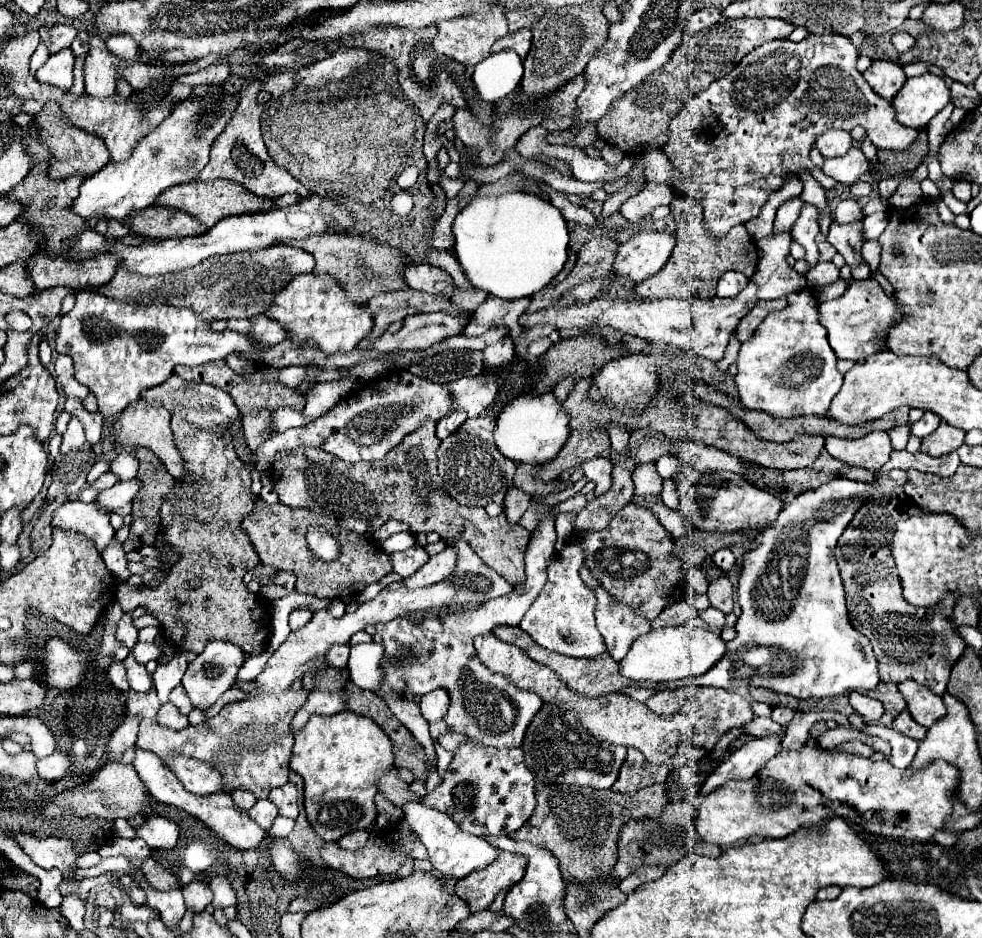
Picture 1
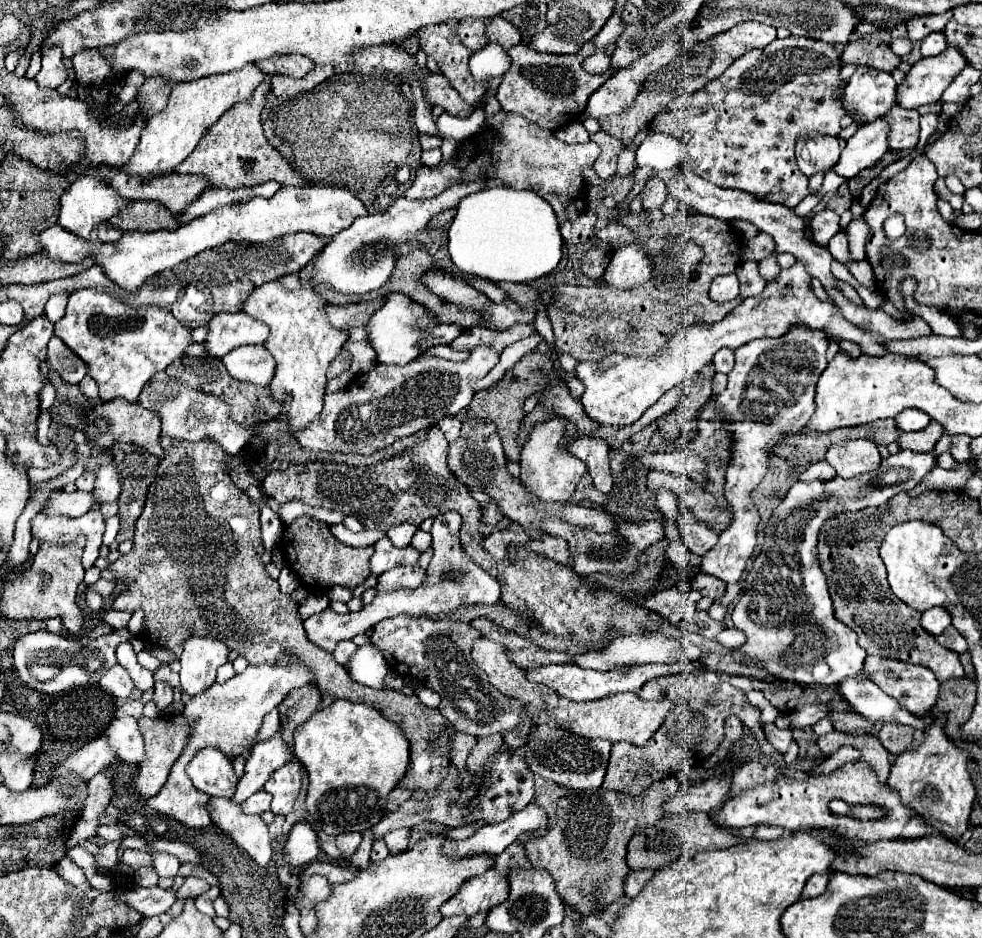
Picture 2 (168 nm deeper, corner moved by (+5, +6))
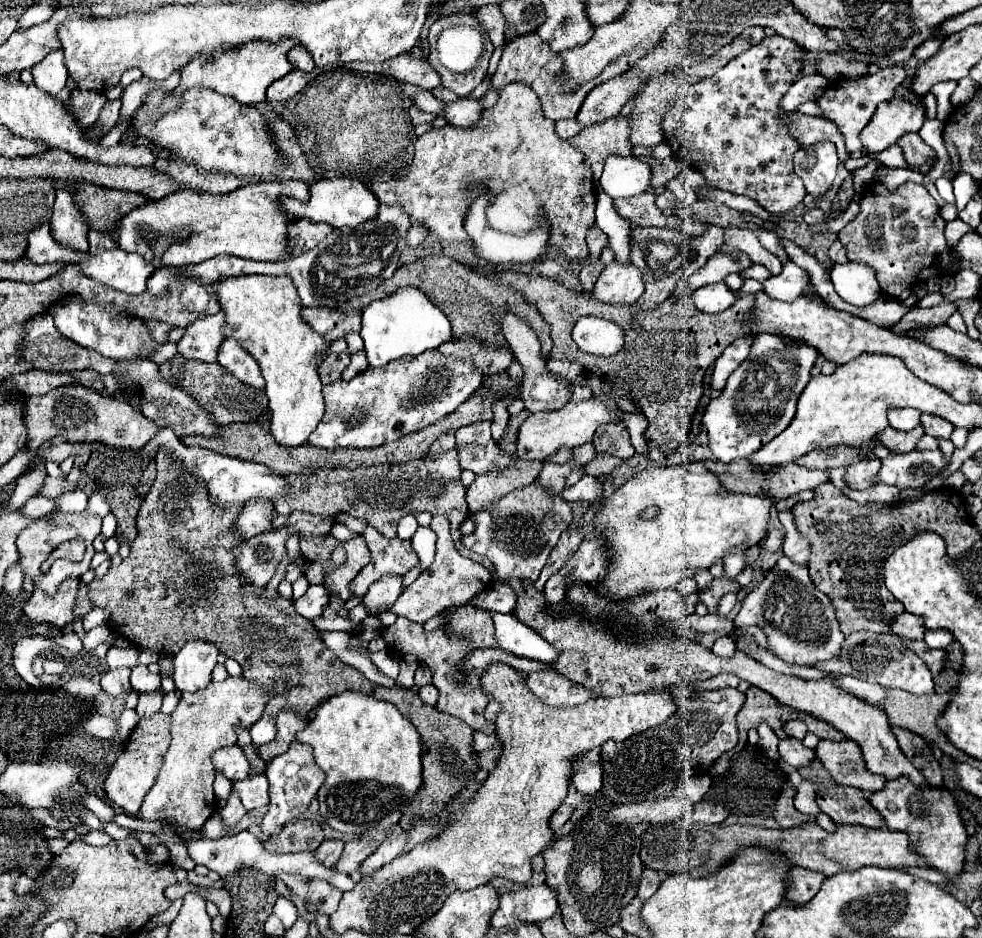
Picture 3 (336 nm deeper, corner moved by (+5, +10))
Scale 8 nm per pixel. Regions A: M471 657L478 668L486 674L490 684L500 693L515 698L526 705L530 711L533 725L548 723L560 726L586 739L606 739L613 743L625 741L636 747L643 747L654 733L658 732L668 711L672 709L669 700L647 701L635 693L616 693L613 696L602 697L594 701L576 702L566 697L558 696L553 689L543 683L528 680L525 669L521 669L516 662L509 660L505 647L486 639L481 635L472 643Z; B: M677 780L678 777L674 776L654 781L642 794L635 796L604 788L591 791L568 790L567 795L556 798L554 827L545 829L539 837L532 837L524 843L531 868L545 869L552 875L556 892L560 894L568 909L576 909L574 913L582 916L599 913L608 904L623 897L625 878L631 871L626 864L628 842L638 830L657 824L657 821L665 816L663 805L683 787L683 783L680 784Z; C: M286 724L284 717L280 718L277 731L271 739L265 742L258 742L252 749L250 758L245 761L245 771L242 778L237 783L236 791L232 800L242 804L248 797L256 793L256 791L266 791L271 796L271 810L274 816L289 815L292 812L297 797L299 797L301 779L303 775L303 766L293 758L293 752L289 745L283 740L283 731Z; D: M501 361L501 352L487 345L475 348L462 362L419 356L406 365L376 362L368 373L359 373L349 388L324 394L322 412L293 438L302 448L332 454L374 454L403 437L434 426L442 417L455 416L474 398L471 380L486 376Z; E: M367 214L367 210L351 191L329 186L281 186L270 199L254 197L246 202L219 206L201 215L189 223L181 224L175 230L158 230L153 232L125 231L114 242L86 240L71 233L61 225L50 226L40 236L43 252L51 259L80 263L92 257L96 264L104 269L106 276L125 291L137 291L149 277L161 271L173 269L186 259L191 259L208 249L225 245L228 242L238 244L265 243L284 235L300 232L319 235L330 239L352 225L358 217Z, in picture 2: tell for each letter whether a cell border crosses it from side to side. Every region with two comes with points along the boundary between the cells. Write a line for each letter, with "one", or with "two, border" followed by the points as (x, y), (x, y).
A: one
B: one
C: two, border (293, 759), (281, 764), (267, 778), (262, 787), (263, 789)
D: one
E: one

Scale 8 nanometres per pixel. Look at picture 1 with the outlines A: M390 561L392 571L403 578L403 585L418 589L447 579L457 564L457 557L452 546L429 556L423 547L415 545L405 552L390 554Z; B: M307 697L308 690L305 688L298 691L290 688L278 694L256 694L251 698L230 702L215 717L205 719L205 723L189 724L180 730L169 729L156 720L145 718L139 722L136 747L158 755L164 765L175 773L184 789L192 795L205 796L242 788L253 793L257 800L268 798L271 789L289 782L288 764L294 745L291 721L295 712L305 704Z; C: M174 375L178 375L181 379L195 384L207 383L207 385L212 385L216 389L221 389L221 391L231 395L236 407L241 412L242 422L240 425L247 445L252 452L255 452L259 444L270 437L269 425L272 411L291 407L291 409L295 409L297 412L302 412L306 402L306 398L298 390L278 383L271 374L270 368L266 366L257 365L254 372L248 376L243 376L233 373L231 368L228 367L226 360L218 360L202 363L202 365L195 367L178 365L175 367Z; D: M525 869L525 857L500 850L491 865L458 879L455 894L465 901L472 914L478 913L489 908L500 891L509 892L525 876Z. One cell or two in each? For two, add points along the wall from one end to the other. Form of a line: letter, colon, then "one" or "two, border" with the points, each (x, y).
A: two, border (430, 556), (415, 572), (403, 578)
B: two, border (164, 762), (177, 754), (209, 762), (222, 775), (224, 791)
C: two, border (271, 412), (264, 408), (242, 416)
D: one

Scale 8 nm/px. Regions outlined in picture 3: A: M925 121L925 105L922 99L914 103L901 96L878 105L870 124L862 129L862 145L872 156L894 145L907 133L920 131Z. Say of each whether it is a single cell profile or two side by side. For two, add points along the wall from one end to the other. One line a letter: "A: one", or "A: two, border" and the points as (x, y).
A: one

